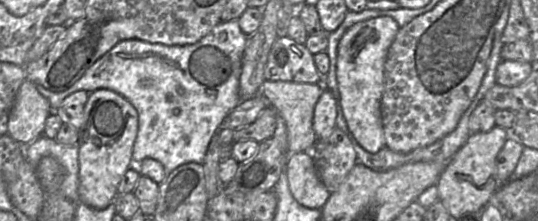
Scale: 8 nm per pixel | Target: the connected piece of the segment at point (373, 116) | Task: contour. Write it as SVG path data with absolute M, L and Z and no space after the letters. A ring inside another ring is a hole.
M389 16L371 18L348 28L337 47L336 78L343 115L350 132L361 147L370 153L377 153L385 147L380 109L384 92L384 67L388 50L399 28Z

